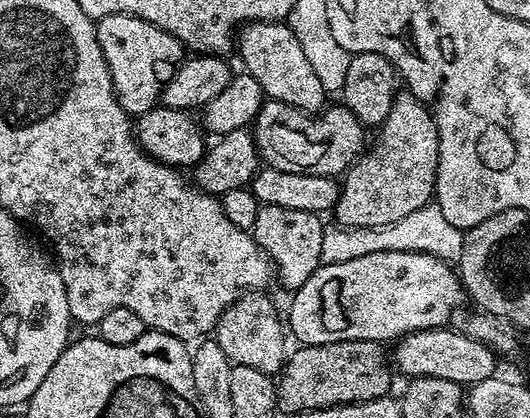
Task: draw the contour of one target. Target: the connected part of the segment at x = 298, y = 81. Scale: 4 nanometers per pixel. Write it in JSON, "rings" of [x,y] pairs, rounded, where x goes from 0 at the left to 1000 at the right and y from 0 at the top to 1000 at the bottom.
{"rings":[[[485,48],[458,60],[449,86],[449,124],[458,170],[468,172],[494,206],[500,232],[509,239],[530,239],[574,268],[602,268],[613,256],[615,222],[600,177],[585,158],[562,91],[555,91],[551,69],[542,55],[517,48]]]}

